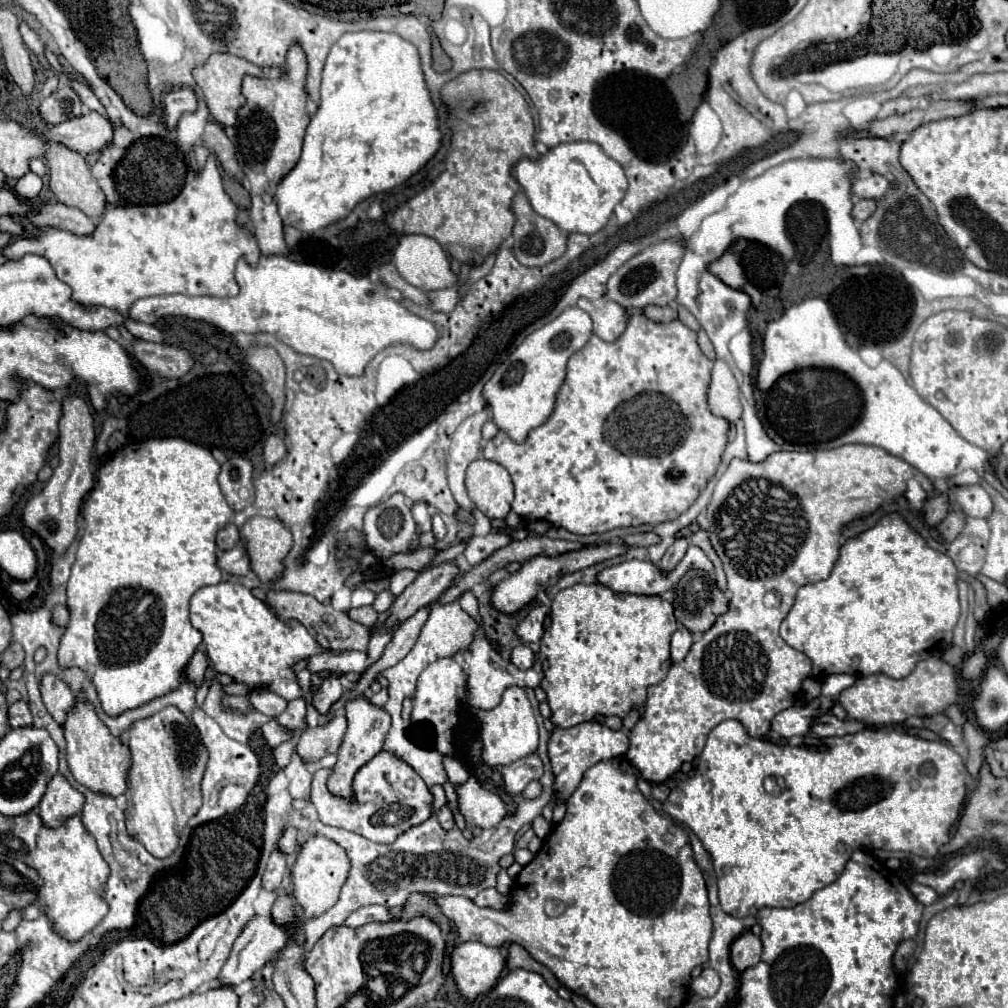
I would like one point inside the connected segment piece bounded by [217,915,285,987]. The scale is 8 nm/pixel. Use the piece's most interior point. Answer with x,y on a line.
259,941

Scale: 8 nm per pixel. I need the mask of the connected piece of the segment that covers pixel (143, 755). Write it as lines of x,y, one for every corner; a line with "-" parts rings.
169,707
149,717
149,721
137,721
121,741
129,747
133,759
125,791
127,833
153,857
165,859
173,855
185,823
201,807
201,779
207,767
207,749
191,719
179,709

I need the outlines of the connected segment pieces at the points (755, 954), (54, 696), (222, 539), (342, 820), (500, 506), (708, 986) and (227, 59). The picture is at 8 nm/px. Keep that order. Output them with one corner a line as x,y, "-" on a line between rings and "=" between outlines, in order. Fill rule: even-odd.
747,931
745,935
741,935
731,949
731,961
735,965
737,971
745,971
747,967
753,967
761,961
761,939
757,935
753,935
751,931
=
45,675
41,679
41,695
43,695
43,703
47,707
47,711
51,713
51,717
63,725
67,719
67,713
75,707
75,697
69,691
69,687
53,677
53,675
=
227,525
225,529
221,529
217,533
217,547
219,549
233,549
233,545
237,545
241,539
239,529
235,525
=
381,751
369,763
365,763
353,777
353,797
343,799
327,789
327,779
331,769
319,769
313,775
311,801
319,813
319,819
325,825
341,827
353,833
359,833
377,843
395,841
405,829
419,825
433,811
433,795
429,793
423,779
393,753
=
477,459
467,469
465,487
475,507
489,519
505,519
511,511
513,481
505,467
=
703,969
703,973
691,981
691,991
699,997
713,997
721,985
721,979
717,977
715,969
=
215,53
213,57
209,57
209,61
201,69
195,69
193,75
195,75
195,81
197,81
199,89
203,91
203,97
207,101
207,107
211,111
213,121
223,125
223,127
233,127
237,123
237,119
239,119
239,109
245,105
245,97
241,93
243,77
245,75
265,77
261,67
257,67
257,65
245,61
245,59
233,57
229,53

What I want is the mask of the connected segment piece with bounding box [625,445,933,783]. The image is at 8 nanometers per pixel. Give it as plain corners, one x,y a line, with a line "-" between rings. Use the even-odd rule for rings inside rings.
843,445
805,453
777,451
759,463
747,459
733,459
729,463
715,485
705,519
709,523
707,533
711,545
723,563
733,597
729,611
691,645
687,657
673,663
659,685
649,687
645,711
629,731
631,743
625,753
643,779
649,783
669,779
685,761
693,761
701,753
709,731
725,719
739,719
751,737
763,737
771,729
771,719
783,709
793,707
803,679
811,675
809,657
789,647
779,635
779,625
787,609
791,609
797,589
829,577
839,557
841,525
901,497
911,477
917,479
925,491
933,491
931,481
923,473
917,473
909,463
899,457
889,457
889,453
873,445
-
767,593
771,593
771,605
765,601

